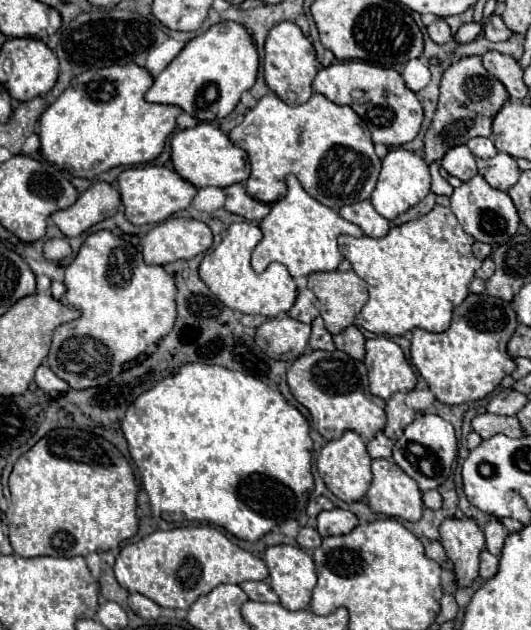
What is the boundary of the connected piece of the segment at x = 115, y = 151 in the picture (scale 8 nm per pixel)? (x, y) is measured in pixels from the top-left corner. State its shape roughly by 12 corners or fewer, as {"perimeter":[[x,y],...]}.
{"perimeter":[[134,63],[78,75],[42,157],[84,179],[156,159],[182,111]]}

